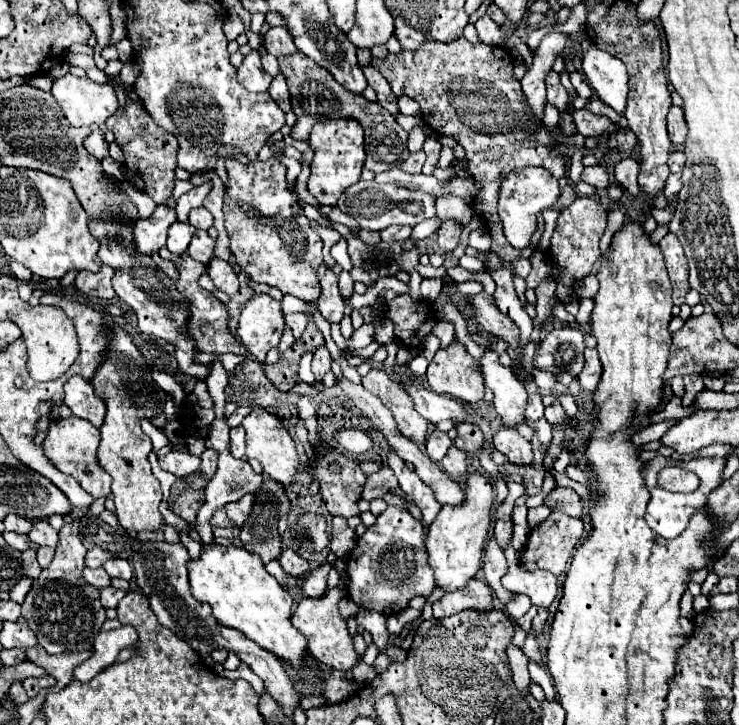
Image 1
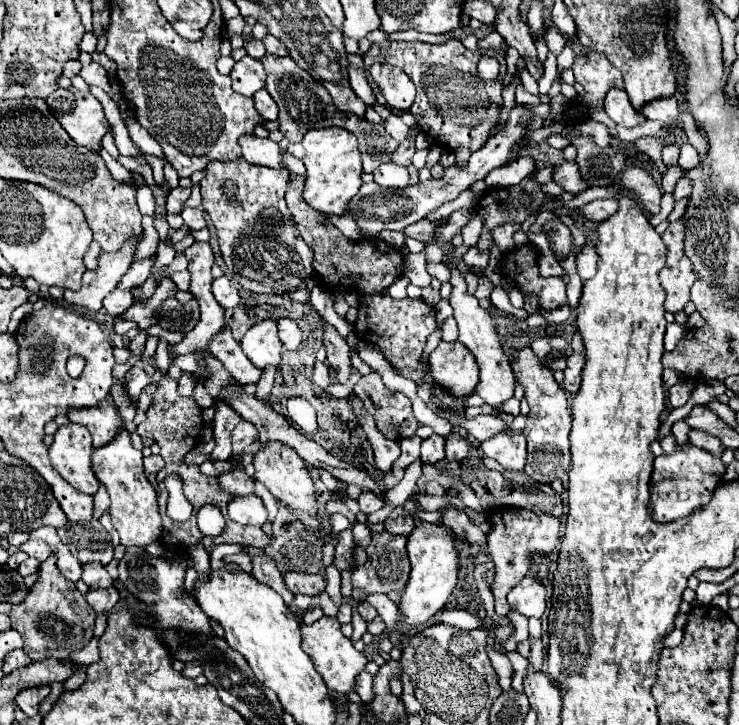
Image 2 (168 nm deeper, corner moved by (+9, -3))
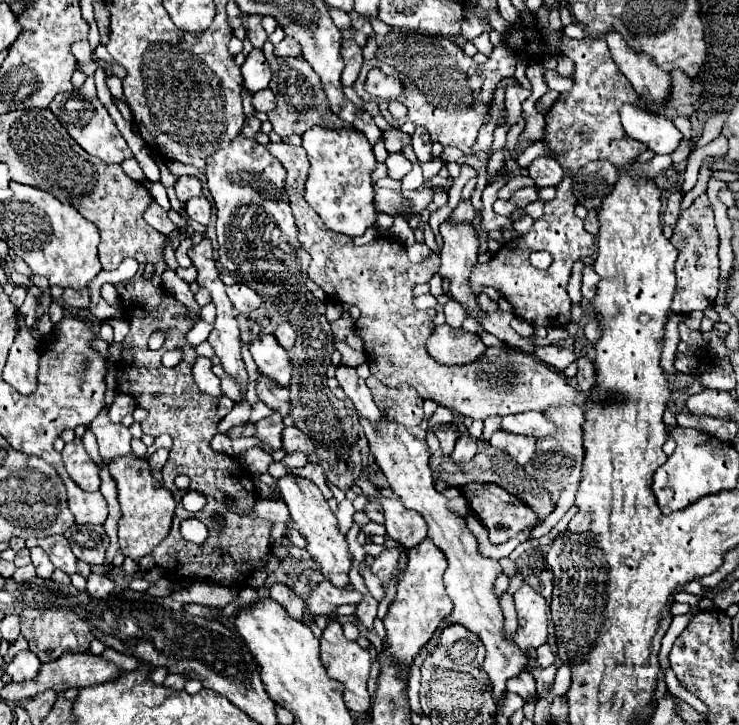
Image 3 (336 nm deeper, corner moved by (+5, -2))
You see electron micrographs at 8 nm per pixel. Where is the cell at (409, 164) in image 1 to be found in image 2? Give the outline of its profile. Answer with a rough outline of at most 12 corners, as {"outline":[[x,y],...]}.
{"outline":[[406,138],[398,144],[392,160],[402,166],[412,164],[416,152],[414,138]]}

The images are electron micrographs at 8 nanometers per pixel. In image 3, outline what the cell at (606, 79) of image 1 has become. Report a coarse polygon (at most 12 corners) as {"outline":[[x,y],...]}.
{"outline":[[622,105],[630,139],[670,155],[682,135],[662,115]]}

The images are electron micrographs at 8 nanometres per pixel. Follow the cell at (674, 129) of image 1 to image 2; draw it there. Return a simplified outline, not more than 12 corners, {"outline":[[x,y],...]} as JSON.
{"outline":[[658,98],[642,108],[648,120],[670,122],[680,114],[678,98]]}

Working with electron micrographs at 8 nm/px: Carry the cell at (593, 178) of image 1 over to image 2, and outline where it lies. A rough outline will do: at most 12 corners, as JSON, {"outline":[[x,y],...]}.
{"outline":[[578,164],[556,166],[552,180],[566,192],[586,190],[578,178]]}

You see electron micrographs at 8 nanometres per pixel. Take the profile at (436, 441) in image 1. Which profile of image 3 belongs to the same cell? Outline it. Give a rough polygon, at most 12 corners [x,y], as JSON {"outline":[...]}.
{"outline":[[438,427],[436,437],[442,453],[450,455],[458,433],[450,427]]}

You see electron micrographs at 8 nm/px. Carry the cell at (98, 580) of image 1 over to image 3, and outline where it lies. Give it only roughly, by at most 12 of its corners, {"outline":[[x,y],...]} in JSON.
{"outline":[[64,535],[28,539],[48,553],[54,567],[76,573],[78,559]]}

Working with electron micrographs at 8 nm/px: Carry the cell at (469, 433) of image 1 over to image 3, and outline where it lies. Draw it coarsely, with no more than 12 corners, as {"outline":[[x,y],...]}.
{"outline":[[460,435],[450,457],[470,461],[478,443],[470,435]]}

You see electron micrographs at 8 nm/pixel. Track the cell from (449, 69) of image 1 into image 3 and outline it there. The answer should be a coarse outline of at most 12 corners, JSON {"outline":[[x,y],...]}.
{"outline":[[392,31],[364,69],[402,79],[408,119],[472,155],[516,53],[478,65],[450,39]]}

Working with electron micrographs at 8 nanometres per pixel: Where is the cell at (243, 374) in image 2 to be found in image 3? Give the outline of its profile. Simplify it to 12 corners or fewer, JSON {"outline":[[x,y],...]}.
{"outline":[[258,375],[256,393],[282,417],[290,413],[288,389]]}

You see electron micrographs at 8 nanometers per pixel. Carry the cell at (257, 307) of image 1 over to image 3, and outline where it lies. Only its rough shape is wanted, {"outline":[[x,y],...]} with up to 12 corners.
{"outline":[[260,335],[250,353],[262,375],[288,385],[292,365],[274,335]]}

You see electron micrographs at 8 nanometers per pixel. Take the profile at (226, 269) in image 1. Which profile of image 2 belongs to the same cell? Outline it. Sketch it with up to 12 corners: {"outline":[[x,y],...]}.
{"outline":[[226,276],[214,280],[214,296],[224,308],[240,304],[238,288]]}

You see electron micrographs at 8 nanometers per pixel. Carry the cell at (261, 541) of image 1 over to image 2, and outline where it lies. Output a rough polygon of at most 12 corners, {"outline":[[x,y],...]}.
{"outline":[[252,556],[252,576],[276,590],[290,606],[294,594],[284,584],[276,562]]}

